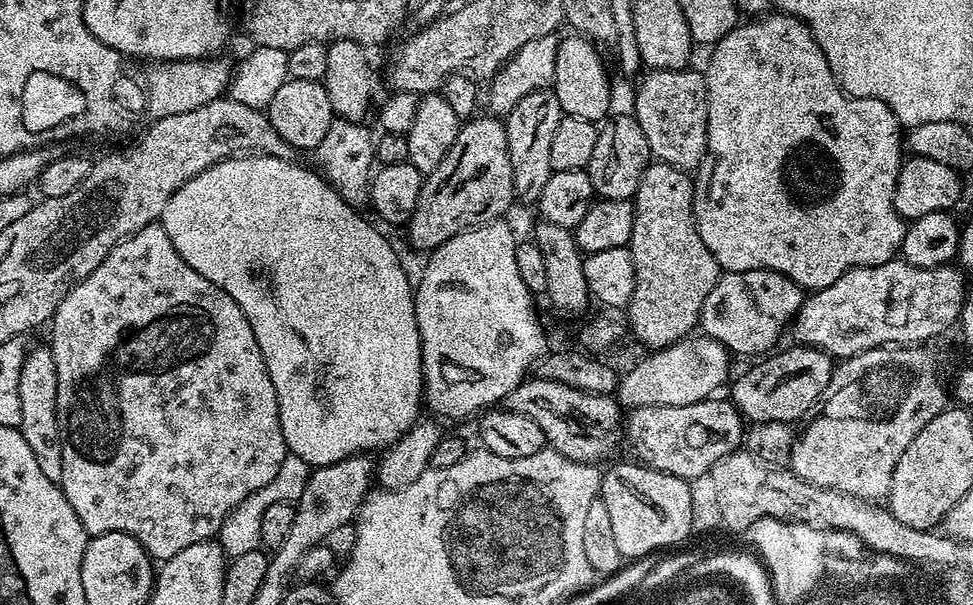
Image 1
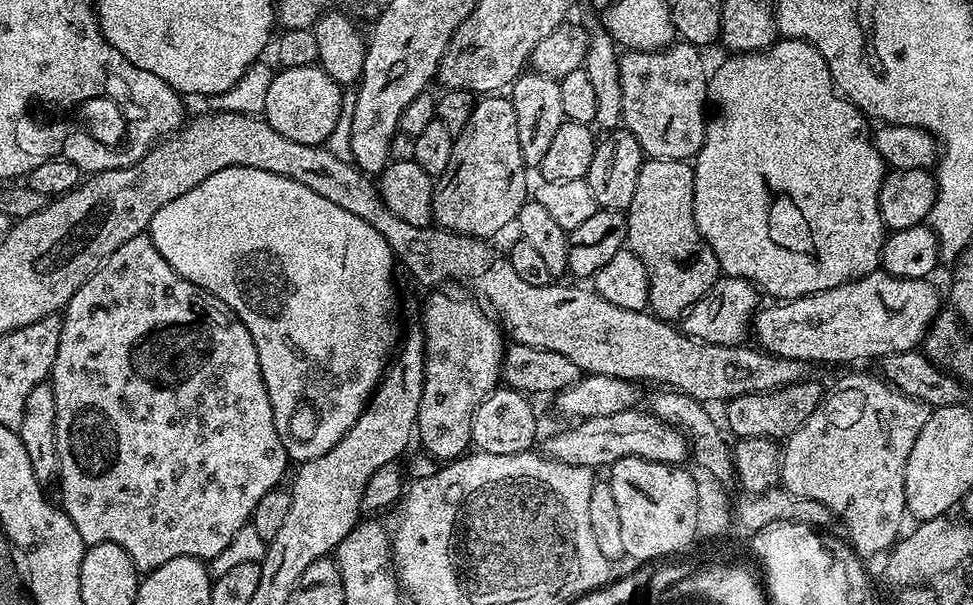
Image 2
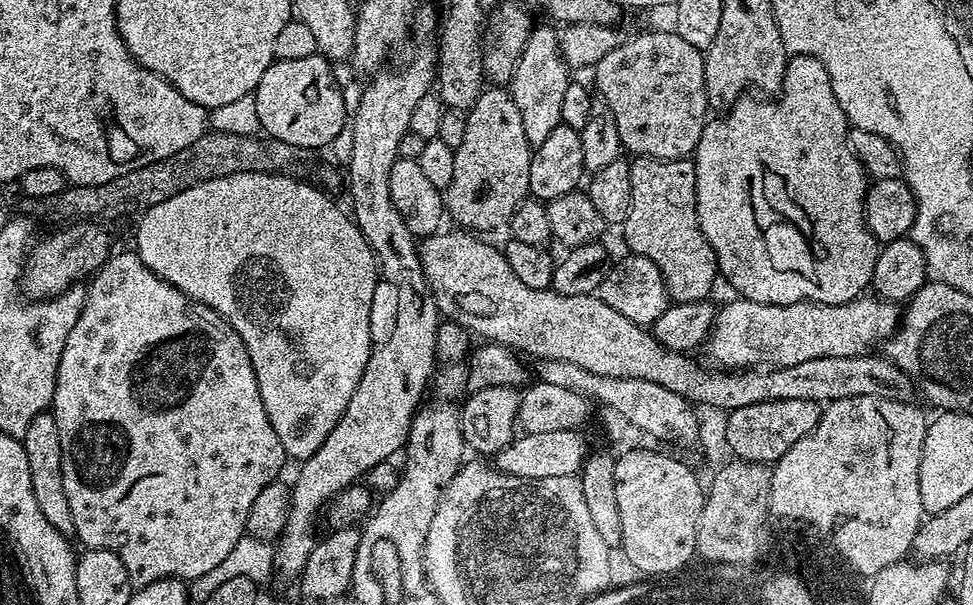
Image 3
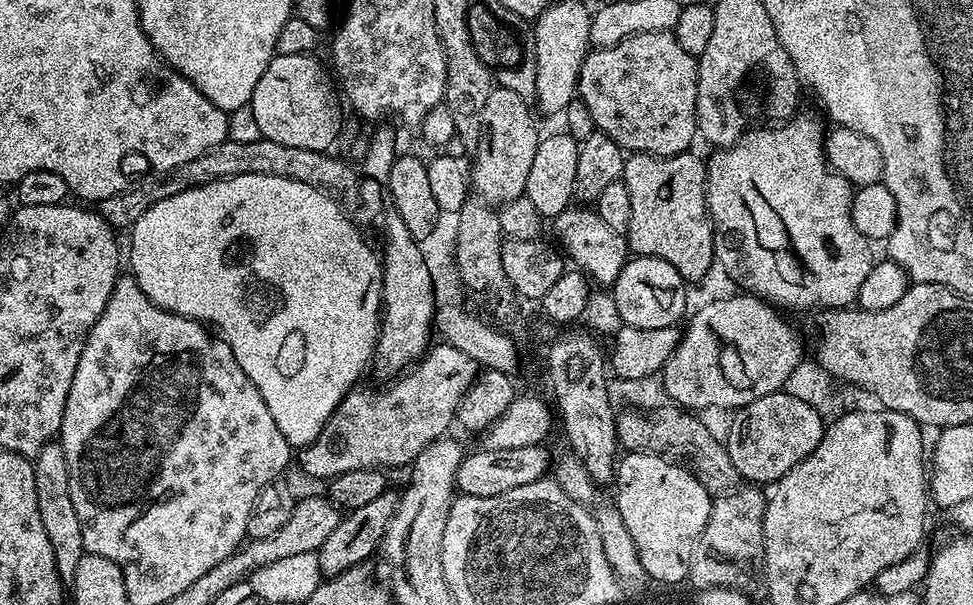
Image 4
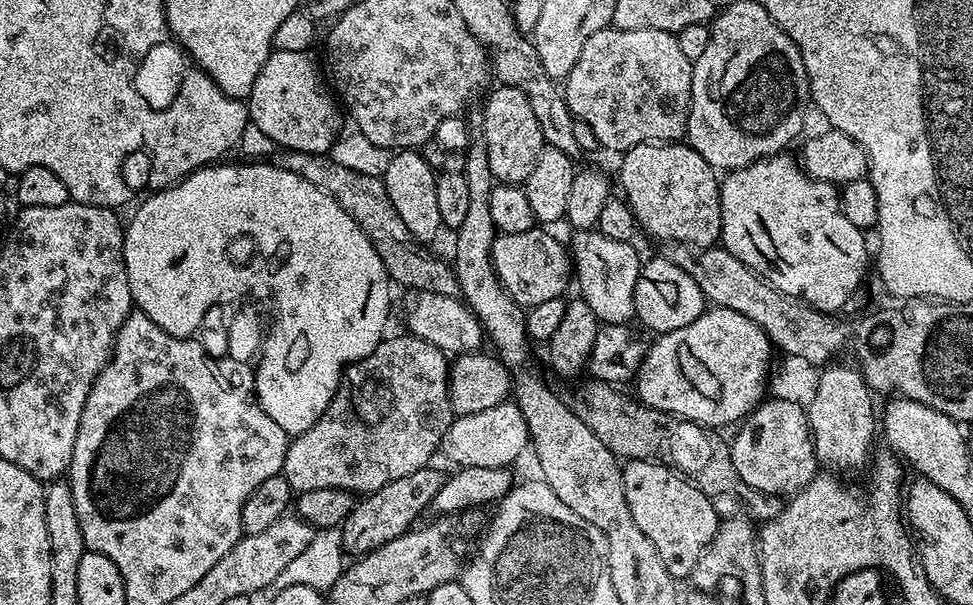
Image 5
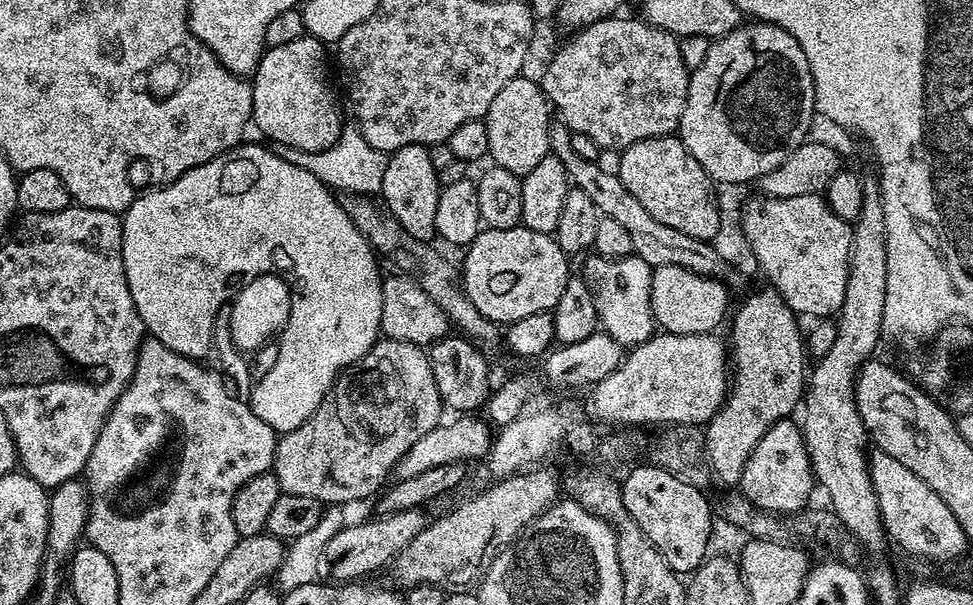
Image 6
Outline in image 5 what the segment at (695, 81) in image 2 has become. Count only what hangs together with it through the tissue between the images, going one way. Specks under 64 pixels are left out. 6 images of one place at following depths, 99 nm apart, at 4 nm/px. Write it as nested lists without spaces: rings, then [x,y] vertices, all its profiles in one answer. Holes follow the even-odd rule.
[[[611,26],[598,30],[598,34],[590,37],[590,42],[582,49],[582,54],[578,62],[574,62],[574,70],[562,82],[562,91],[566,98],[566,106],[572,111],[577,120],[587,122],[590,130],[594,130],[594,135],[598,137],[601,149],[623,154],[628,149],[639,144],[658,144],[661,142],[680,142],[685,139],[688,130],[688,112],[692,108],[692,65],[694,61],[686,58],[678,46],[675,35],[666,30],[622,30]]]

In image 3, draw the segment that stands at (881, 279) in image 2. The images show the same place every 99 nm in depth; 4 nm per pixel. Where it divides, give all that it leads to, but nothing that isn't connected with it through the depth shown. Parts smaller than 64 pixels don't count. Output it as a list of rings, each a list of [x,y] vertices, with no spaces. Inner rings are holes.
[[[865,294],[841,304],[816,304],[803,300],[793,304],[763,304],[743,298],[732,298],[725,308],[716,313],[712,335],[706,341],[706,349],[724,370],[756,370],[761,366],[769,369],[798,366],[798,362],[810,362],[810,358],[842,358],[862,356],[873,351],[875,344],[883,345],[892,339],[900,327],[902,308],[895,300],[881,300],[879,295]]]

